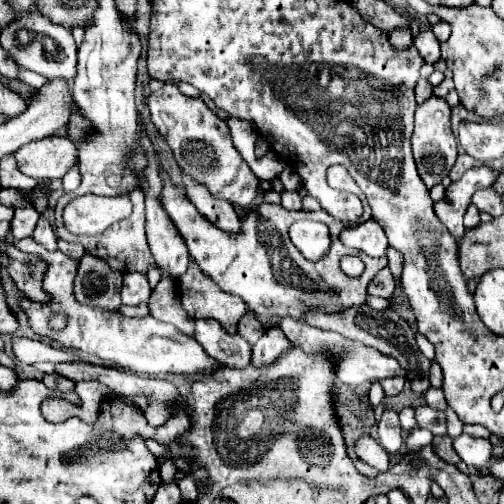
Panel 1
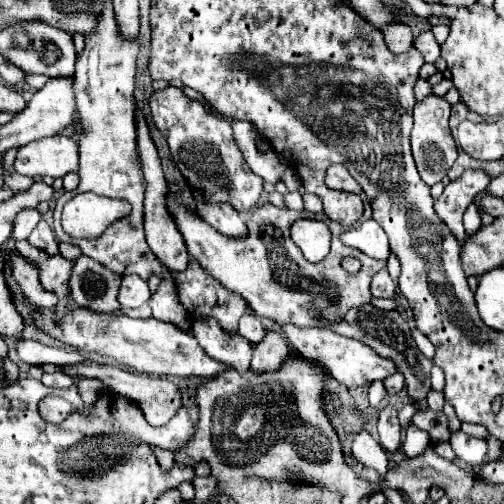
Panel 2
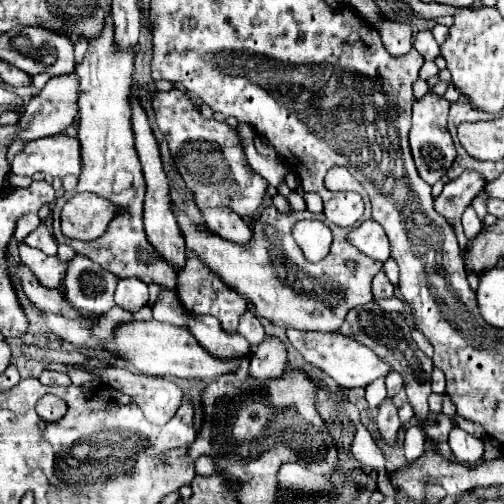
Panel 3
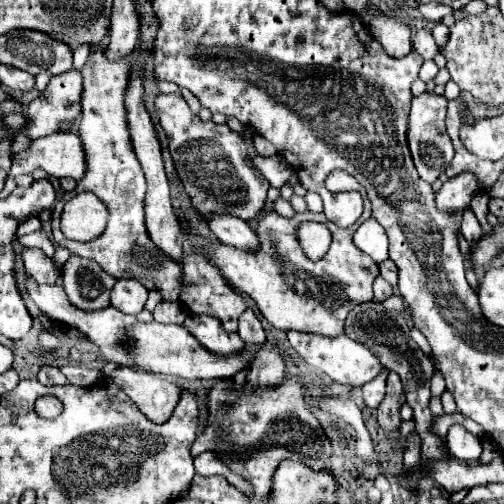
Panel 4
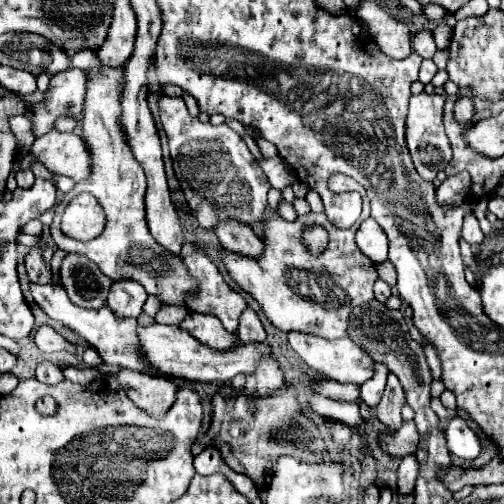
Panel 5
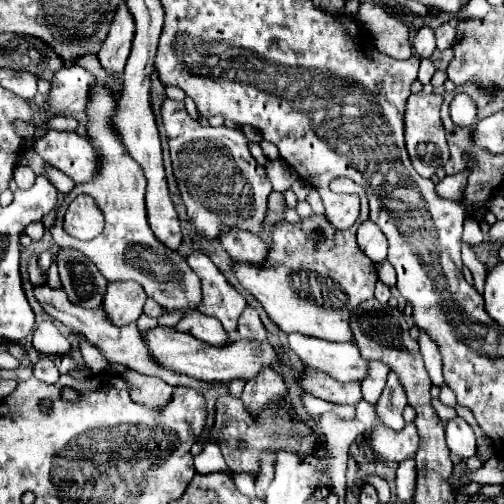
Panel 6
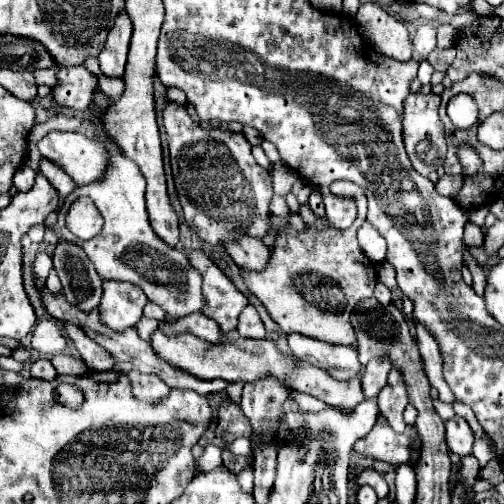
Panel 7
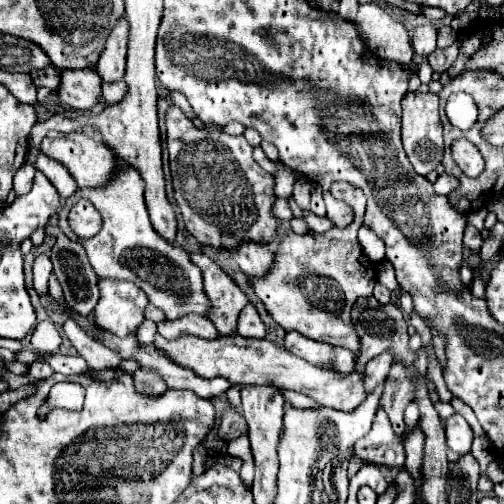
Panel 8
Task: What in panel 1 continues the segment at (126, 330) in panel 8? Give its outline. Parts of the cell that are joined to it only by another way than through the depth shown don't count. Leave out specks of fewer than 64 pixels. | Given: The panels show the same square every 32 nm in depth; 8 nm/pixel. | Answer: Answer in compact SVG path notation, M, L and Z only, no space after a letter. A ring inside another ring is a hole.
M140 272L124 274L124 284L122 284L122 302L124 304L146 302L150 292L152 290L150 290L146 274L140 274Z

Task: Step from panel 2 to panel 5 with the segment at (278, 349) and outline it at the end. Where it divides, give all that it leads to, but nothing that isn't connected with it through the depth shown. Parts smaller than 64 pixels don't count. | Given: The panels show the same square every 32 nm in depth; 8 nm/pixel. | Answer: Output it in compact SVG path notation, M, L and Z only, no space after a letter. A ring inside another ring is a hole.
M274 354L264 356L256 366L256 372L246 376L246 394L248 396L270 396L284 386L284 372Z

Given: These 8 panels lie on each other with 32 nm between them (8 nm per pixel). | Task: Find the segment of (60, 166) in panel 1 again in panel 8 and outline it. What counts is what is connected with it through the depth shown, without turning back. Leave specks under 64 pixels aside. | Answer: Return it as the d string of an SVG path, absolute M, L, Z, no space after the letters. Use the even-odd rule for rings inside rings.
M48 132L48 136L40 142L40 150L42 150L44 156L64 164L64 168L70 172L70 176L76 180L76 184L80 188L102 186L116 172L114 154L106 148L106 144L100 142L100 140L92 140L92 138L88 138L86 134L80 134L80 132L70 132L70 134Z

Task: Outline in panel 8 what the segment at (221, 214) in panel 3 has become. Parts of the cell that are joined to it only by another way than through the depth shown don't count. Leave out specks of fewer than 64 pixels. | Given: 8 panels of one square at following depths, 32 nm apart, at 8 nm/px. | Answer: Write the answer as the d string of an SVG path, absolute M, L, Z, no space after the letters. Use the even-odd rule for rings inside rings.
M244 244L240 252L232 252L232 258L248 276L264 276L272 264L274 254L268 248L260 248L258 244Z

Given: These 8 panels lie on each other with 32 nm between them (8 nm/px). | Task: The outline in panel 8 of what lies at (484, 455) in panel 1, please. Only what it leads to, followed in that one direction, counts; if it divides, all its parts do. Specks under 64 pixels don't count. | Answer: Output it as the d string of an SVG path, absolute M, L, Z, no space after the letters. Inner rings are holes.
M454 414L448 420L444 420L444 428L446 428L446 442L448 448L456 454L456 456L464 456L470 452L472 446L472 428L468 426L468 422Z

